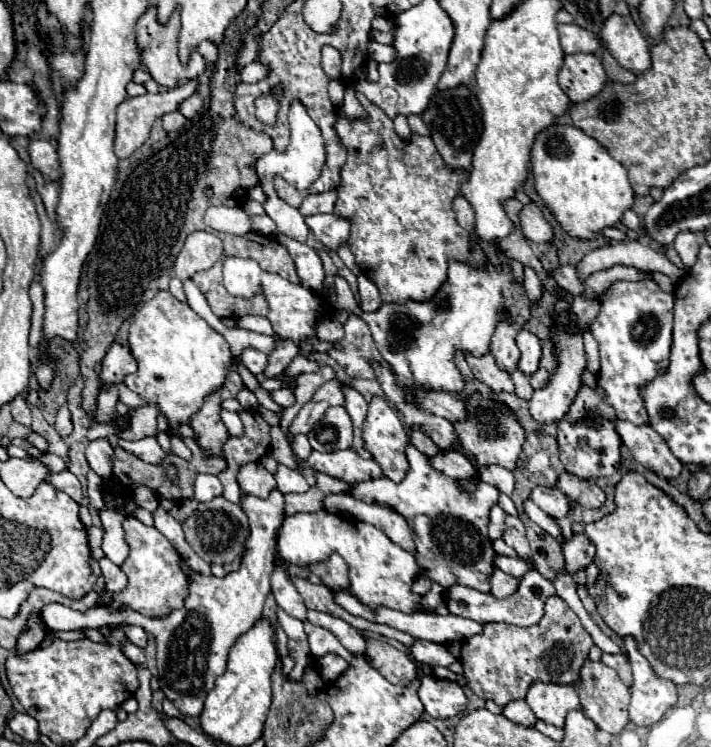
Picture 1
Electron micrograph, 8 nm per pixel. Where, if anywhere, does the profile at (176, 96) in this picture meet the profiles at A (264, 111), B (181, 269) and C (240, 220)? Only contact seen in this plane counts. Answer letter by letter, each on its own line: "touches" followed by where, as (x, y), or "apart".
A: apart
B: apart
C: apart

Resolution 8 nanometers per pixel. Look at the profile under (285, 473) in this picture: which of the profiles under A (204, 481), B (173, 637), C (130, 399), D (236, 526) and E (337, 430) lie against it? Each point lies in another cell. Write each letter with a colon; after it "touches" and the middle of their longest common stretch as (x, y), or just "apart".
A: apart
B: touches (280, 491)
C: apart
D: apart
E: apart

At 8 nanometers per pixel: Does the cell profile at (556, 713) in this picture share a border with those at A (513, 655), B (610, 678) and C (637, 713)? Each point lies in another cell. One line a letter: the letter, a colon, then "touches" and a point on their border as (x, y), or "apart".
A: touches (546, 683)
B: touches (580, 700)
C: apart

